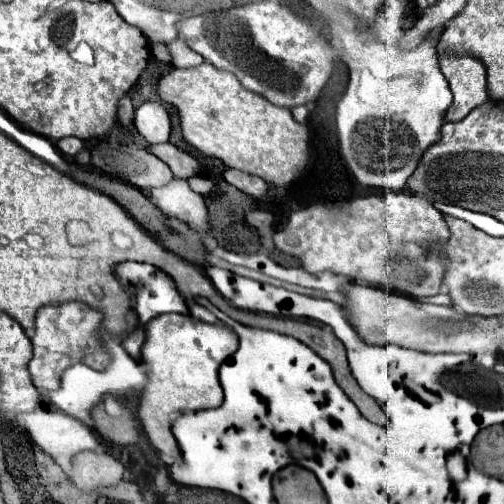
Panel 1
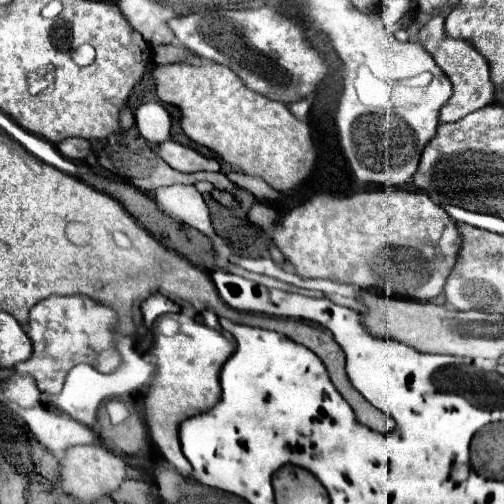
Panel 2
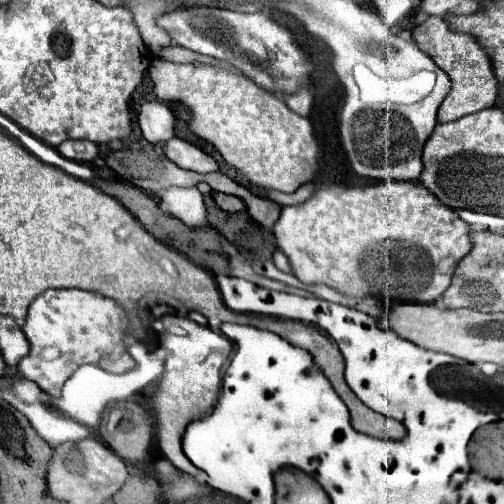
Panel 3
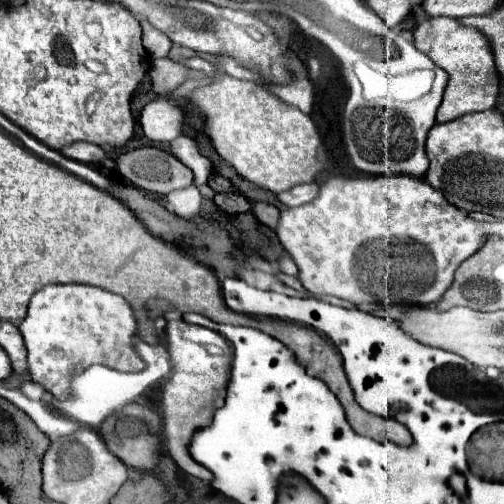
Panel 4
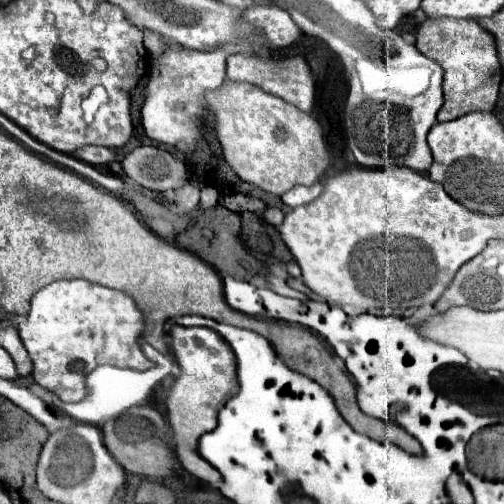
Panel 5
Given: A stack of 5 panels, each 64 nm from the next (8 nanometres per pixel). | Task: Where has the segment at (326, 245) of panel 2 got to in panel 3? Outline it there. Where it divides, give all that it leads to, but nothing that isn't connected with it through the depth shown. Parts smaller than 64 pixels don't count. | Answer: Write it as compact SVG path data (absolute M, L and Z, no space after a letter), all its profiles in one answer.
M386 180L386 182L380 182L380 184L372 184L372 186L340 186L340 184L324 186L310 200L306 200L302 204L284 206L274 230L276 230L276 244L288 256L288 260L292 264L292 270L294 270L294 276L300 282L304 282L304 284L318 284L318 282L322 282L322 284L328 284L328 286L340 290L340 292L352 294L352 296L372 294L372 296L382 298L382 300L386 300L390 304L392 302L436 302L444 294L444 290L450 286L450 278L452 278L452 272L454 272L456 264L470 250L470 238L468 238L470 224L462 222L452 208L440 204L438 198L432 196L422 184L414 184L414 182Z

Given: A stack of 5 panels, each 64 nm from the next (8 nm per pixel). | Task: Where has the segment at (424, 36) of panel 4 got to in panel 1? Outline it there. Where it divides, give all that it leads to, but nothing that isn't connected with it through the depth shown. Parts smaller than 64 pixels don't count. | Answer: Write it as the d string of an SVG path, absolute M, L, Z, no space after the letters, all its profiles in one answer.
M446 54L444 58L440 58L440 68L454 94L454 102L446 112L448 122L462 120L476 106L488 100L486 70L480 60L472 56Z

